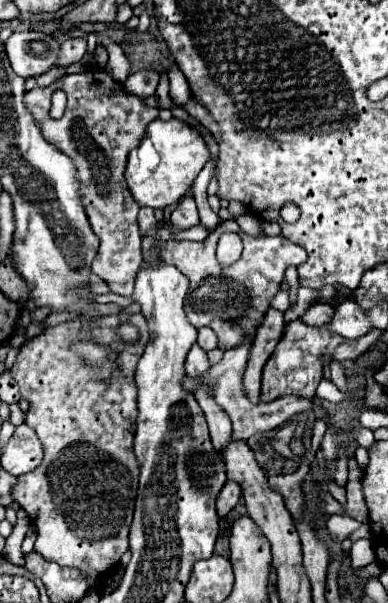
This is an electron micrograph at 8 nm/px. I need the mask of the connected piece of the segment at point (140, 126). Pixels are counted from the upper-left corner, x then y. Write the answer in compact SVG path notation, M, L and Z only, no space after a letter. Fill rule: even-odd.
M89 68L87 72L81 72L81 74L67 74L59 80L55 80L49 88L35 88L35 90L27 92L23 102L25 102L27 110L33 114L35 122L39 124L39 128L43 132L43 138L49 144L53 144L57 150L67 154L73 160L75 168L77 168L77 182L79 182L79 194L81 194L81 200L83 200L83 208L85 208L85 214L91 222L93 232L101 240L101 246L99 246L97 256L93 258L91 270L107 282L107 286L111 288L113 294L131 296L135 276L137 276L137 270L143 264L143 258L141 258L141 232L139 232L139 226L137 226L139 204L131 196L131 192L125 184L123 172L125 172L125 164L127 164L127 154L143 140L147 124L157 118L159 110L145 106L141 98L137 98L133 94L127 94L121 88L121 84L117 84L103 68L101 70L99 68ZM55 90L63 90L67 94L67 108L65 108L65 114L63 114L61 120L51 120L49 118L51 94Z

